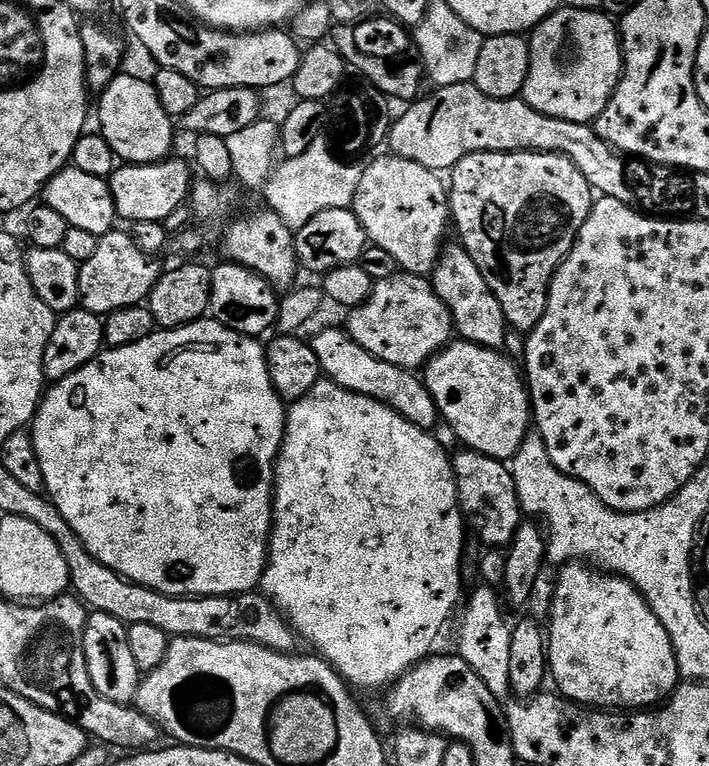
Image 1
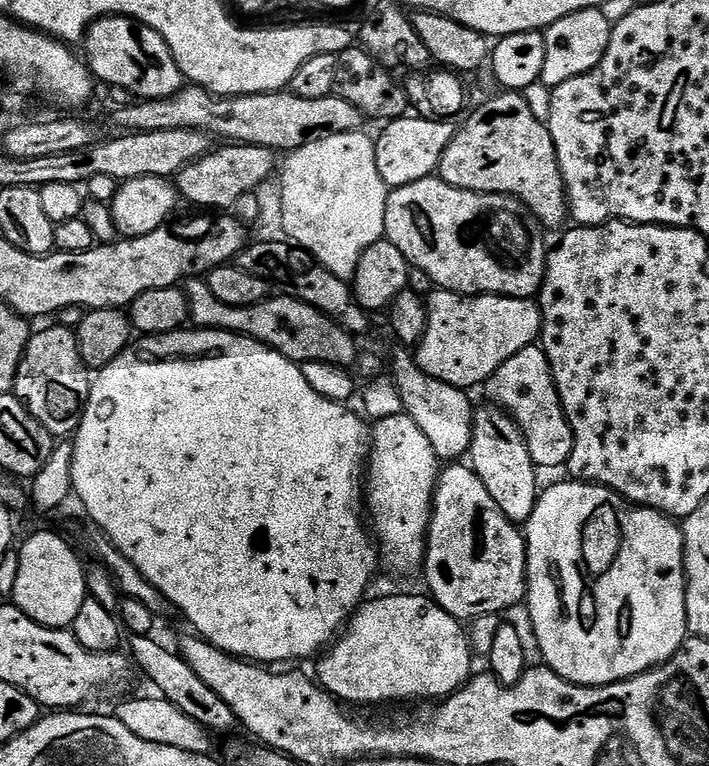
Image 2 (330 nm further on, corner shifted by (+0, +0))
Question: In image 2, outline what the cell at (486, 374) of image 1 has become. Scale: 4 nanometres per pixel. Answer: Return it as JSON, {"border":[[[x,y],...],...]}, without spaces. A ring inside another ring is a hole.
{"border":[[[543,347],[523,348],[514,354],[514,358],[502,362],[489,378],[486,391],[492,399],[489,401],[495,407],[503,408],[518,426],[537,469],[563,469],[567,465],[572,453],[572,431]]]}

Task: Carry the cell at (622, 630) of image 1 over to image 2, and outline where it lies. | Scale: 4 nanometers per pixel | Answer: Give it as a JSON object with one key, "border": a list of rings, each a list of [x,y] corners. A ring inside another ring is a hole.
{"border":[[[564,478],[561,484],[552,484],[548,489],[541,491],[536,498],[534,514],[530,514],[526,525],[526,543],[528,545],[528,595],[526,597],[526,609],[528,616],[532,619],[532,632],[536,635],[536,644],[540,647],[540,652],[544,655],[543,663],[558,673],[564,680],[569,680],[572,684],[582,684],[585,688],[597,688],[603,684],[613,684],[619,680],[628,680],[632,676],[637,676],[643,672],[649,672],[651,668],[656,668],[660,664],[665,664],[684,645],[684,641],[689,639],[690,633],[686,622],[686,578],[684,577],[684,529],[673,517],[665,512],[659,512],[653,508],[642,508],[625,500],[617,492],[611,492],[609,488],[603,488],[601,484],[586,484],[582,480]]]}

